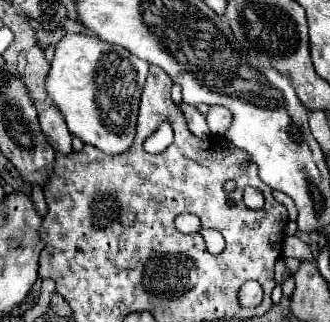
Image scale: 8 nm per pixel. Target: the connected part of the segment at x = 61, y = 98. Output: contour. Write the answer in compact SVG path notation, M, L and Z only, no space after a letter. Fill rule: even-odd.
M67 33L55 47L55 59L45 81L45 91L61 111L73 137L107 155L121 155L131 149L135 139L139 97L147 73L149 63L133 57L123 47L83 33Z

